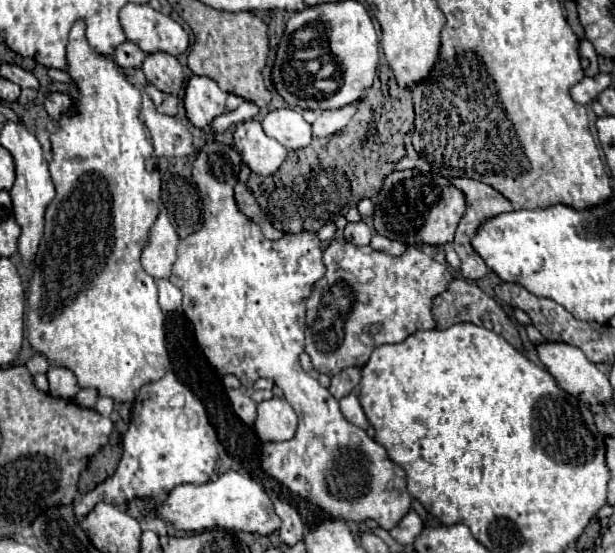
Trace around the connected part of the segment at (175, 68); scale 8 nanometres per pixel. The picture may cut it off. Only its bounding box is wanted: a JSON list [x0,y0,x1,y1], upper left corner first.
[143,53,183,95]

